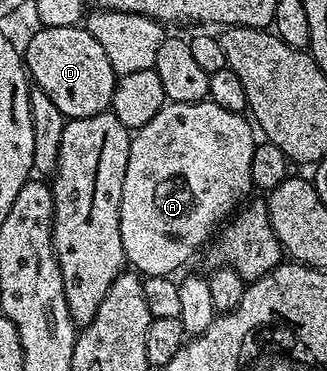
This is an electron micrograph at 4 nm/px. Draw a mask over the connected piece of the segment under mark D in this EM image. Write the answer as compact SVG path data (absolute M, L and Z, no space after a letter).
M38 27L26 49L24 45L24 64L31 82L60 107L67 119L91 117L110 109L116 76L108 55L89 28Z

